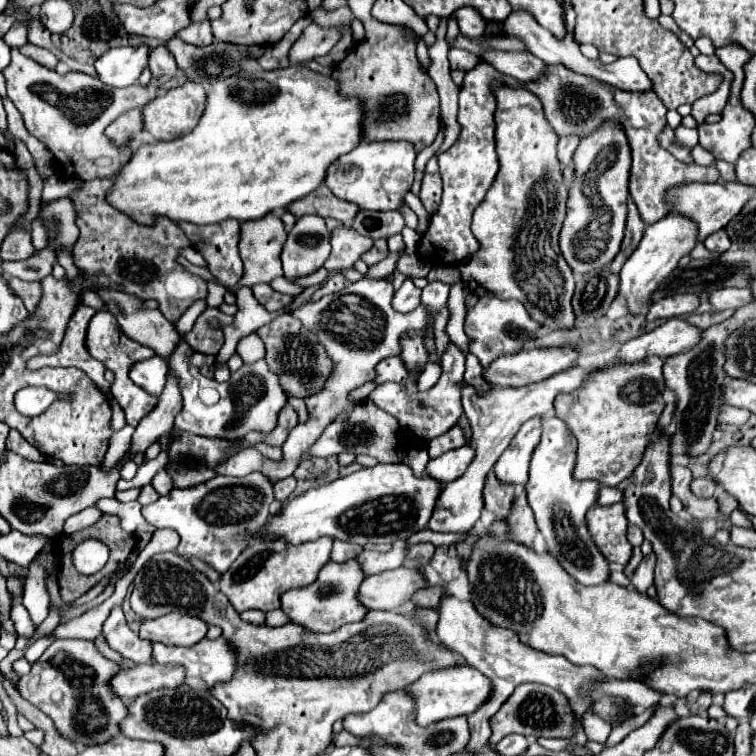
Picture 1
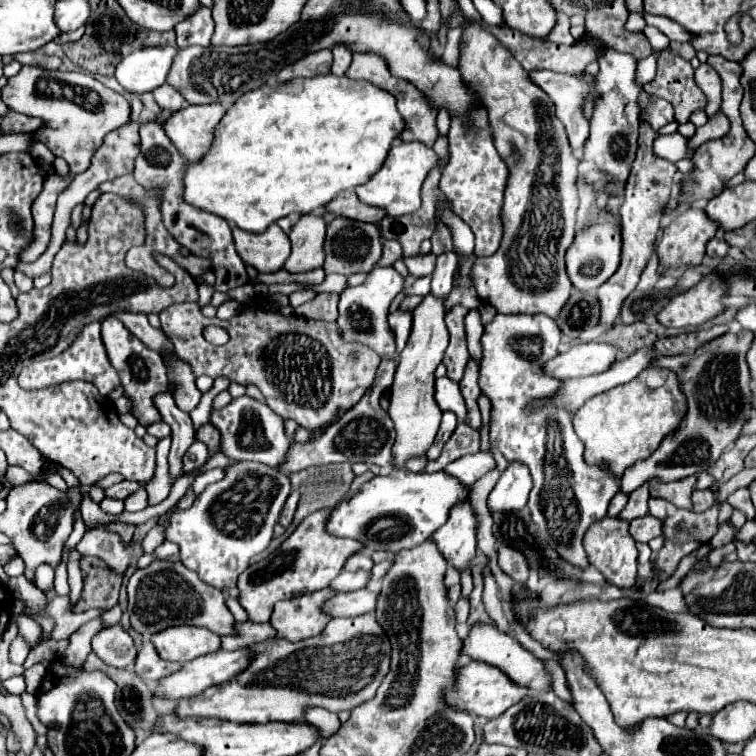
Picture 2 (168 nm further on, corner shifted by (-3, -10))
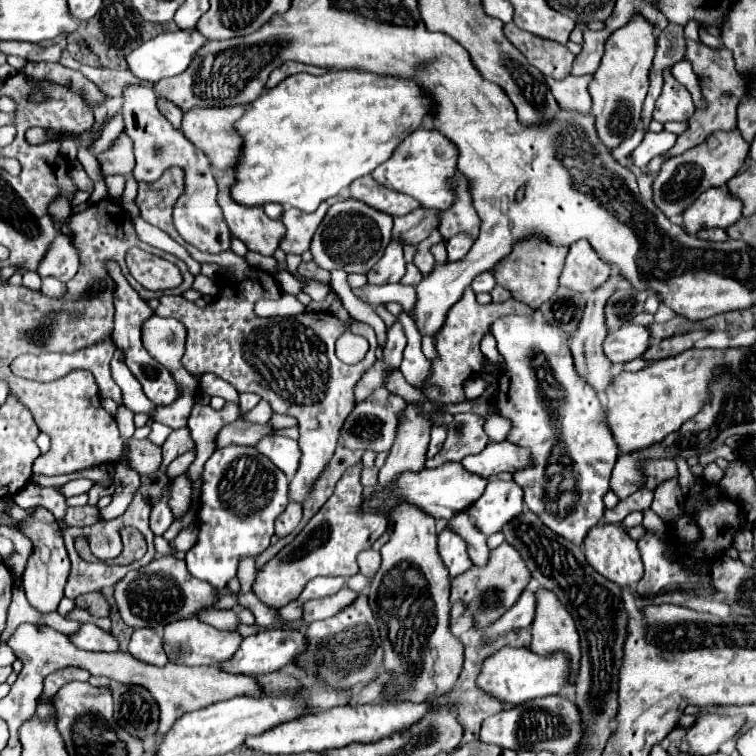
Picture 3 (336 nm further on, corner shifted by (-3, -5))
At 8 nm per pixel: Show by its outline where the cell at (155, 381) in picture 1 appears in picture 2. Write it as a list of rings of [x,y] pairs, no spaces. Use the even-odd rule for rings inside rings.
[[[164,392],[154,398],[154,404],[158,412],[162,414],[164,422],[172,428],[172,448],[168,454],[168,472],[170,480],[176,482],[184,470],[182,470],[182,456],[188,450],[188,446],[194,442],[194,424],[190,420],[190,414],[178,410],[172,394]]]

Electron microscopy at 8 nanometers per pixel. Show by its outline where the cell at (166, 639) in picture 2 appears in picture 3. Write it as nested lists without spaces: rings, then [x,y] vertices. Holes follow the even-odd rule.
[[[192,617],[192,619],[180,619],[180,621],[174,621],[174,623],[168,623],[164,627],[162,641],[164,641],[166,655],[172,663],[194,667],[194,665],[218,665],[220,661],[230,659],[236,653],[240,641],[242,641],[242,635],[236,633],[236,631],[214,629],[212,625]]]

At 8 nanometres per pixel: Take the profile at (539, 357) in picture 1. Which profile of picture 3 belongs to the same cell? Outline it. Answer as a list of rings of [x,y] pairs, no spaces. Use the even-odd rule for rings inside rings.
[[[630,325],[630,327],[620,327],[614,333],[608,333],[608,337],[602,343],[602,349],[608,361],[628,363],[640,357],[648,345],[650,345],[648,329],[642,325]]]

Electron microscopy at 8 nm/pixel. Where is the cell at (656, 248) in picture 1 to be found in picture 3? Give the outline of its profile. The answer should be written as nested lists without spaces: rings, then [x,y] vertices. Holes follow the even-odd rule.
[[[712,187],[682,213],[682,227],[688,235],[696,235],[700,229],[708,227],[728,229],[740,219],[740,209],[742,203],[730,197],[726,187]]]

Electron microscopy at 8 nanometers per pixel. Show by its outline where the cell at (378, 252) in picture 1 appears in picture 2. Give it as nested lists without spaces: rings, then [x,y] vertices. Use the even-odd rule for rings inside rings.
[[[386,240],[384,242],[384,252],[382,252],[382,258],[380,258],[378,266],[392,266],[398,258],[402,258],[402,246],[394,240]]]

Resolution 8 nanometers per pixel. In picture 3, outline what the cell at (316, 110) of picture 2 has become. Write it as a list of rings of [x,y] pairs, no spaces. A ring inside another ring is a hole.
[[[328,71],[320,77],[310,73],[290,75],[248,103],[244,115],[234,123],[244,143],[234,165],[236,181],[230,187],[230,197],[246,207],[280,203],[314,211],[322,201],[342,193],[354,179],[370,175],[378,165],[388,161],[396,145],[422,123],[428,111],[430,99],[414,81],[368,71]]]

